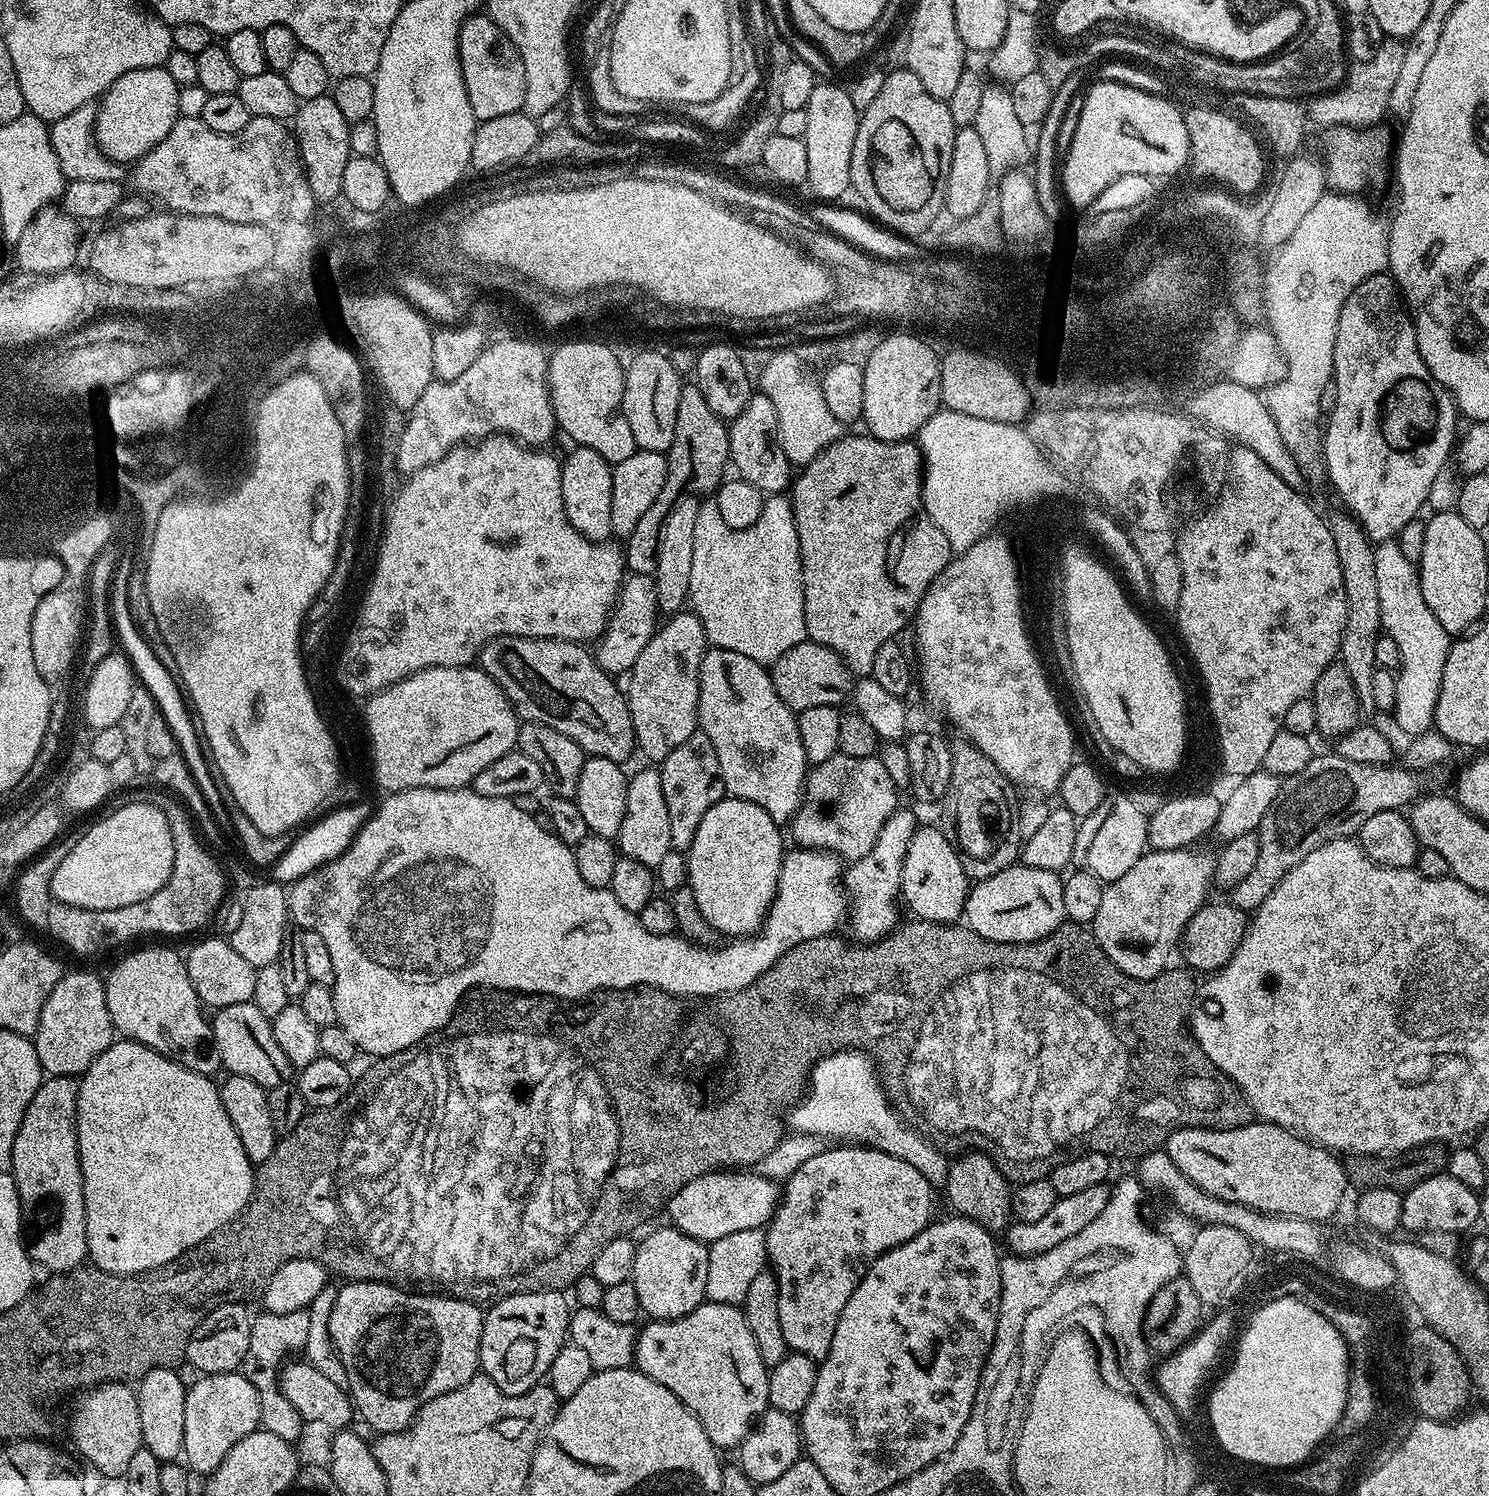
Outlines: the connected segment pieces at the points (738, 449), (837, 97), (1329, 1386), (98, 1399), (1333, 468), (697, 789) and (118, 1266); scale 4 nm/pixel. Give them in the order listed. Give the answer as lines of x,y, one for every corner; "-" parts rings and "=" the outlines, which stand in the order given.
753,394
746,410
731,421
728,430
728,455
731,467
737,468
739,479
749,489
757,488
763,494
784,494
794,479
793,465
782,450
778,434
778,414
774,414
774,402
762,394
=
835,82
817,83
814,94
806,108
806,146
807,187
820,202
836,202
844,191
849,191
850,154
854,154
854,134
858,134
860,117
857,113
852,93
847,87
839,88
=
1294,1296
1278,1297
1271,1300
1268,1305
1262,1305
1255,1309
1252,1321
1248,1324
1248,1329
1244,1332
1244,1337
1240,1340
1240,1345
1234,1351
1234,1371
1228,1380
1224,1380
1224,1387
1219,1388
1210,1398
1210,1416
1216,1419
1216,1433
1224,1439
1224,1443
1231,1446
1232,1452
1246,1454
1248,1460
1268,1460
1269,1462
1287,1462
1292,1460
1299,1465
1302,1458
1311,1457
1312,1447
1316,1448
1329,1435
1333,1435
1336,1424
1342,1418
1344,1407
1346,1406
1346,1394
1348,1393
1348,1370
1350,1367
1349,1345
1339,1331
1318,1312
1312,1309
1304,1299
1297,1299
=
121,1381
95,1385
83,1391
72,1414
70,1432
79,1452
107,1479
123,1477
134,1454
142,1447
141,1418
135,1391
=
1387,271
1378,273
1377,276
1366,278
1362,286
1354,286
1354,294
1346,298
1346,306
1342,306
1342,314
1338,318
1338,334
1334,338
1334,366
1332,367
1332,378
1334,381
1334,392
1336,397
1332,400
1332,413
1327,413
1324,434
1324,461
1328,467
1328,484
1336,491
1336,496
1341,500
1343,507
1351,513
1353,519
1364,529
1365,534
1372,542
1383,542
1399,536
1402,526
1406,526
1411,520
1421,515
1420,507
1423,509
1428,503
1430,486
1434,486
1434,478
1445,471
1450,455
1454,450
1454,443
1458,438
1456,432
1456,420
1458,421
1458,409
1452,400
1452,395
1430,374
1426,362
1422,362
1422,354
1418,350
1418,338
1416,337
1416,325
1413,317
1406,311
1402,303
1400,289
1396,287
1396,281
1392,279
=
697,730
673,750
659,765
663,797
666,800
667,813
670,818
670,842
672,848
687,853
694,842
694,834
698,834
698,822
706,815
706,810
719,800
725,799
724,779
720,776
718,754
714,754
714,745
706,734
=
117,1039
79,1077
78,1106
76,1107
76,1137
82,1166
84,1183
84,1205
86,1206
86,1242
88,1243
87,1259
104,1272
113,1272
115,1276
135,1276
152,1274
163,1269
165,1264
183,1256
186,1250
198,1246
210,1234
219,1228
225,1228
232,1219
243,1210
252,1196
254,1183
254,1166
242,1150
238,1139
238,1130
230,1123
226,1106
222,1106
219,1087
209,1077
189,1068
183,1068
178,1062
158,1054
150,1046
139,1044
137,1040

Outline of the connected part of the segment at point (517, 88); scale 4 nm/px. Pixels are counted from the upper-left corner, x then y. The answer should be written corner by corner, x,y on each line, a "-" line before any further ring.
486,14
467,16
458,34
458,54
462,66
462,82
466,86
466,98
470,98
470,110
474,110
477,122
490,118
502,118
502,114
521,111
526,95
526,69
519,50
491,18

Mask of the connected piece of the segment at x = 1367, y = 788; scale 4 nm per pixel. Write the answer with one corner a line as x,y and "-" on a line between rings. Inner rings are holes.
1335,754
1313,755
1312,760
1300,773
1287,777
1281,783
1280,793
1266,811
1258,829
1260,837
1258,862
1254,865
1254,870
1250,870
1250,874
1246,874
1246,878
1231,889
1230,902
1244,912
1249,914
1255,912
1256,907
1268,897
1270,890
1274,890
1274,886
1278,886
1280,879
1291,868
1298,866
1298,862
1302,862
1302,858
1306,858
1310,850
1318,850
1318,846
1331,840
1355,837
1359,833
1362,822
1378,814
1378,810
1404,810
1419,800
1422,795
1420,778
1422,776
1419,771
1408,771
1403,766
1377,766
1362,762
1346,762
1346,758

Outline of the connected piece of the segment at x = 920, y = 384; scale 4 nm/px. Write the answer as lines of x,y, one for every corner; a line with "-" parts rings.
896,332
893,336
885,335
874,346
874,352
863,367
862,406
863,423
868,423
867,431
879,440
891,444
896,440
912,440
919,433
920,427
941,407
940,402
940,356
924,340
911,336
908,332

